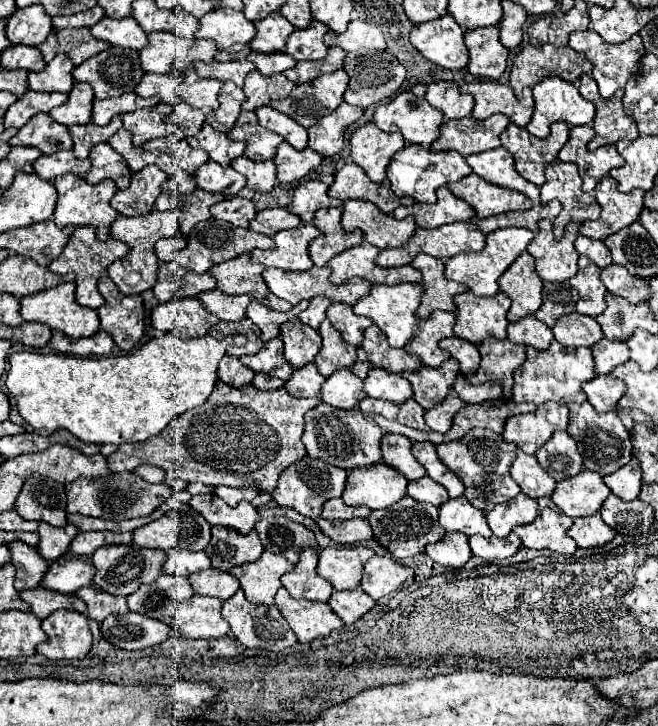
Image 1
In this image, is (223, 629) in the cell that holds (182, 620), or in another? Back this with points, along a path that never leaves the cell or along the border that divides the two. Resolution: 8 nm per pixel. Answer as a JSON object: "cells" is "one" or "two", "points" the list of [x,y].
{"cells":"one","points":[[198,613]]}

